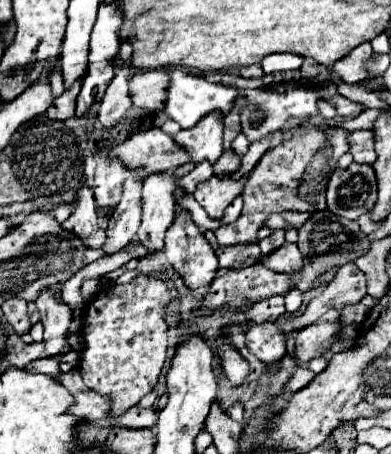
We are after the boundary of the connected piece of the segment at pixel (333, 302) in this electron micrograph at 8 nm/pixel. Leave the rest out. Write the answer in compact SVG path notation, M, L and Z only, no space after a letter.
M345 264L337 270L335 278L329 282L323 294L307 304L305 314L291 316L281 324L281 332L289 334L301 330L303 326L313 324L331 306L341 310L345 304L357 304L365 296L365 292L367 292L367 276L355 264Z

